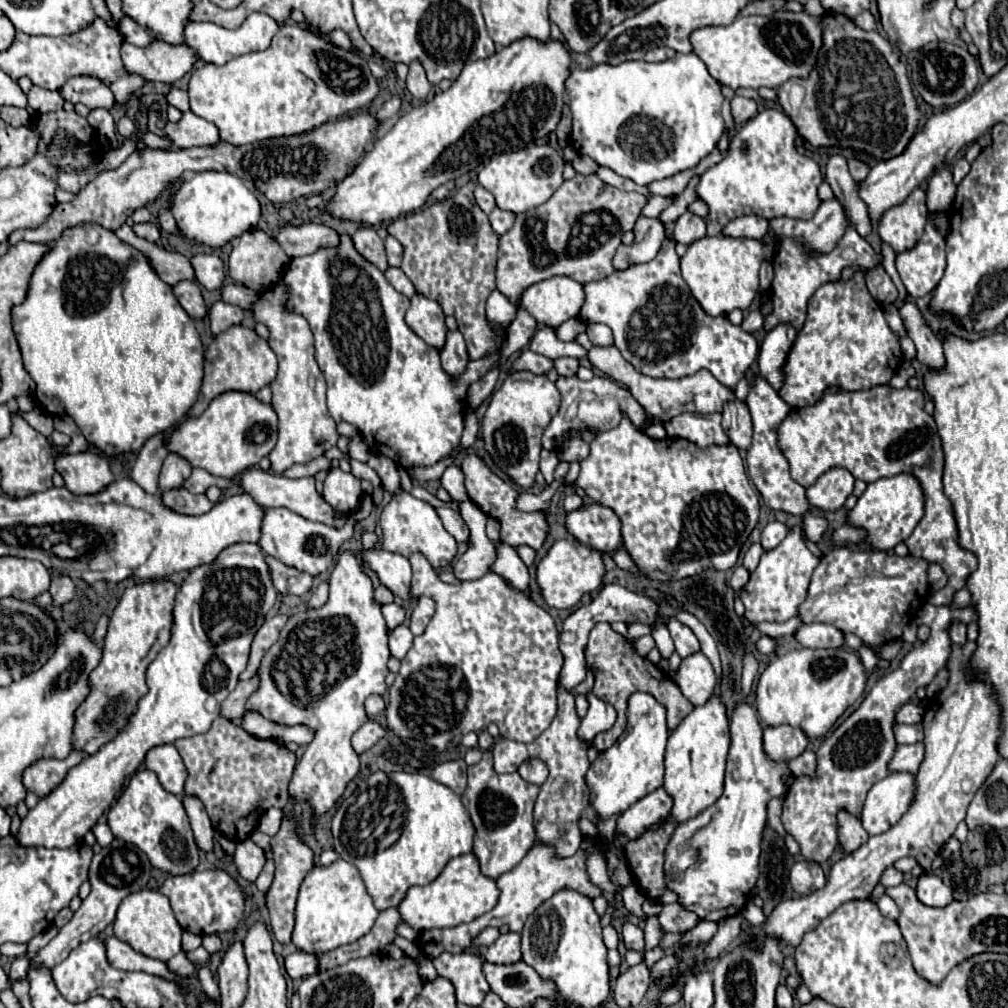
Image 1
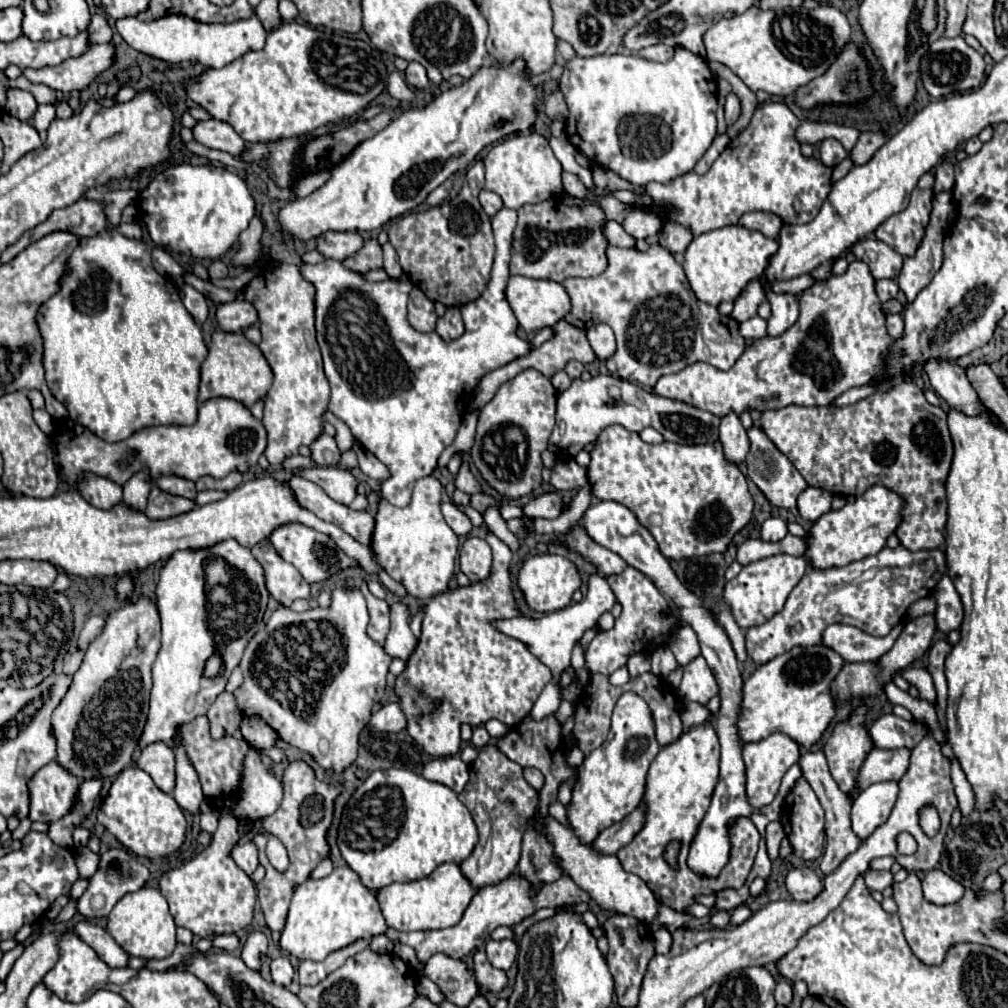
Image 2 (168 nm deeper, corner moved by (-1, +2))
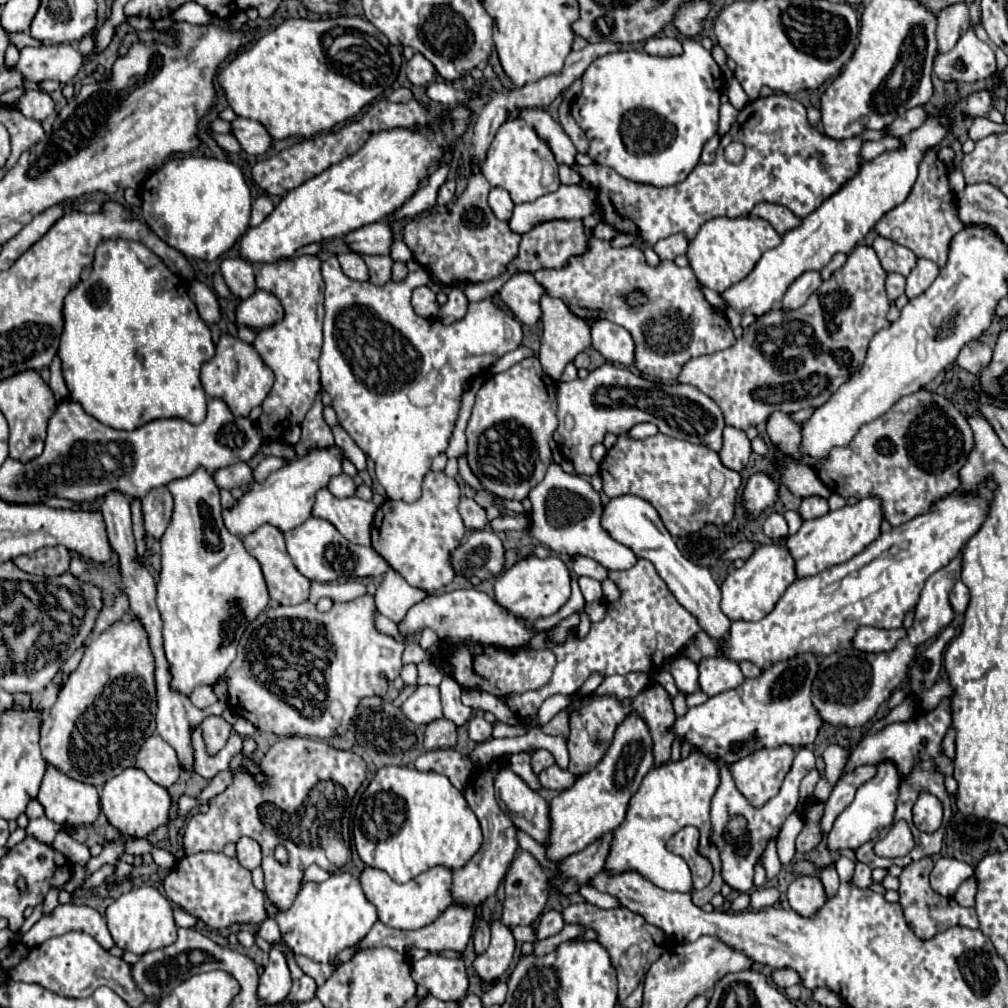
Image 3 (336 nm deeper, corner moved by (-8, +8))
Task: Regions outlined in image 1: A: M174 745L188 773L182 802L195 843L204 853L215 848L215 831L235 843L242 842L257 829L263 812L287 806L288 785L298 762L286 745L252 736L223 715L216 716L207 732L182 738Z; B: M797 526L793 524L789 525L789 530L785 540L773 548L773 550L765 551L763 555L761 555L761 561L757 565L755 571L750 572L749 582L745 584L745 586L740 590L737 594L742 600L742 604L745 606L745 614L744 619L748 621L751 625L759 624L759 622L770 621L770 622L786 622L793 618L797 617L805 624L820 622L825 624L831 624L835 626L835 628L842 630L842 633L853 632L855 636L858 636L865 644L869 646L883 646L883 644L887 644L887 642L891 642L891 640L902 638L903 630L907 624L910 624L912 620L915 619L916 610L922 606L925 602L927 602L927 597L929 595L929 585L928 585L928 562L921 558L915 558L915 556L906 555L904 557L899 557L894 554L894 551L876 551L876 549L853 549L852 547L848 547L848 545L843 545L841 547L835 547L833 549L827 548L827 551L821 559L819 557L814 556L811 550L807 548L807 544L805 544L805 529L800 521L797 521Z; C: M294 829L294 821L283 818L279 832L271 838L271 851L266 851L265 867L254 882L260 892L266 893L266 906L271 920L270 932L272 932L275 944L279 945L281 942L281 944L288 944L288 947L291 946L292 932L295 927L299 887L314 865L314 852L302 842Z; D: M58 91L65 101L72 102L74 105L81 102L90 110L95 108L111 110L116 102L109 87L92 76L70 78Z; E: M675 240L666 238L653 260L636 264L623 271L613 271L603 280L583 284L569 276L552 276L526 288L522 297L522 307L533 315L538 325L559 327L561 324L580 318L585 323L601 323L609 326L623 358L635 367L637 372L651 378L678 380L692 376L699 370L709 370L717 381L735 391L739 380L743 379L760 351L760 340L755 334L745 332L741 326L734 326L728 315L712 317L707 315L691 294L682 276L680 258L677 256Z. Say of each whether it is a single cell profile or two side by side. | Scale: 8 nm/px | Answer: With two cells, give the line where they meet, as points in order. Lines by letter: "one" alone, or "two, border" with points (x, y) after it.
A: two, border (184, 795), (194, 796), (202, 804), (212, 826), (216, 830)
B: two, border (820, 559), (811, 574), (808, 592), (798, 606), (798, 615)
C: two, border (267, 858), (270, 857), (274, 863), (274, 876), (266, 892)
D: one
E: two, border (584, 285), (584, 302), (577, 313), (578, 316)

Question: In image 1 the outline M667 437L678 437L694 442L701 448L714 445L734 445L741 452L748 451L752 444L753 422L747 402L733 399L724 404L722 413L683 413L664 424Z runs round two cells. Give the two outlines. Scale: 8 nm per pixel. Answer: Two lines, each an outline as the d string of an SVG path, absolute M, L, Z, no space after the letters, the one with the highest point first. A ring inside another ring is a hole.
M733 399L724 404L722 427L731 439L732 445L743 453L748 451L752 444L753 422L747 402Z
M683 413L664 424L667 437L678 437L694 442L701 448L732 445L722 427L722 413Z

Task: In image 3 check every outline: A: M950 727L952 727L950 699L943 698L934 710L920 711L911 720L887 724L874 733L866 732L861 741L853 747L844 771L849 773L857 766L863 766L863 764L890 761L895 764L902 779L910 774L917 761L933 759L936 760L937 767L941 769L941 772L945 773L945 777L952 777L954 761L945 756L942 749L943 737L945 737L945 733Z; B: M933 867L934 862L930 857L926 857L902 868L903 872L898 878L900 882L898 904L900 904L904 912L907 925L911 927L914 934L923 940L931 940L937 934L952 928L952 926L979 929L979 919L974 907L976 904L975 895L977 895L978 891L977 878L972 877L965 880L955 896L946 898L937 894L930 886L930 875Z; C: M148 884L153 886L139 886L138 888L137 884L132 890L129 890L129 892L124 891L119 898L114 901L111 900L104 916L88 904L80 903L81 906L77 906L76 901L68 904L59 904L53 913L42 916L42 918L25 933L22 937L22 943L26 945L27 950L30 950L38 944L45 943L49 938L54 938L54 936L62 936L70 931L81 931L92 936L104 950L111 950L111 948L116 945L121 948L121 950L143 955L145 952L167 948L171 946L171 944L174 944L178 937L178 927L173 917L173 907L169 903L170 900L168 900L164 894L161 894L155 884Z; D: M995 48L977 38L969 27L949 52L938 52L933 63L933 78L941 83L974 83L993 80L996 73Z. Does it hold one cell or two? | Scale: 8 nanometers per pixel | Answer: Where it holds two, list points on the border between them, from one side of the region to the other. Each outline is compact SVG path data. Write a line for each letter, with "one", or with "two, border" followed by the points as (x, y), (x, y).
A: one
B: two, border (951, 897), (962, 905), (973, 907)
C: two, border (104, 916), (108, 931), (116, 944)
D: one

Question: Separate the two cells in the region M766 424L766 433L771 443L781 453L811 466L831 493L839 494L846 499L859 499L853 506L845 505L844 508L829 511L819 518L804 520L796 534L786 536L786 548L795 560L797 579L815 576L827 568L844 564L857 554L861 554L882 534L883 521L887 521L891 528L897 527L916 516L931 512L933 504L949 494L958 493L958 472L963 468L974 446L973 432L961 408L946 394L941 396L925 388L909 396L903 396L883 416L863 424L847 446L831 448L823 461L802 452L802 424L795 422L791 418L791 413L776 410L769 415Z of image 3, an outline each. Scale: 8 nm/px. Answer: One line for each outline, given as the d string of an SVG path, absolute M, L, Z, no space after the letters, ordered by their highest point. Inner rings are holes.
M925 388L909 396L903 396L883 416L863 424L847 446L831 448L823 461L802 452L802 424L795 422L791 418L791 413L776 410L769 415L766 424L766 433L771 443L786 456L811 466L831 493L839 494L846 499L863 499L869 495L881 499L884 521L887 521L891 528L931 512L933 504L949 494L958 493L958 472L963 468L974 446L973 432L961 408L946 394L941 396Z
M872 495L859 499L853 506L845 505L844 508L829 511L819 518L804 520L796 534L786 536L786 548L795 560L797 579L815 576L827 568L844 564L857 554L861 554L882 534L883 521L882 501Z

